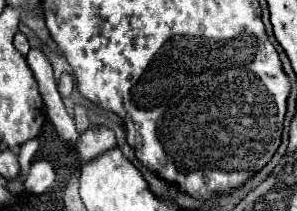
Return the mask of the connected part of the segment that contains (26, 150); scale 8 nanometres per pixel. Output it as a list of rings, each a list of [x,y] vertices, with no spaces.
[[[37,138],[31,139],[25,142],[20,149],[18,160],[20,161],[21,171],[19,173],[19,181],[23,183],[23,179],[25,179],[26,174],[29,169],[30,162],[35,156],[36,151],[39,147],[39,141]]]

